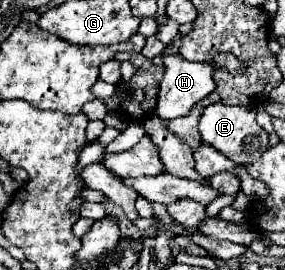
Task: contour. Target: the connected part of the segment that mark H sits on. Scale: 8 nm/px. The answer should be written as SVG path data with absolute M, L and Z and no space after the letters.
M170 53L170 55L162 55L164 61L164 79L160 83L160 93L158 93L158 105L154 109L154 113L162 119L176 119L180 115L186 115L194 103L198 103L200 99L208 97L214 89L216 83L212 79L212 71L214 67L208 63L196 63L196 61L188 61L184 59L180 53Z

